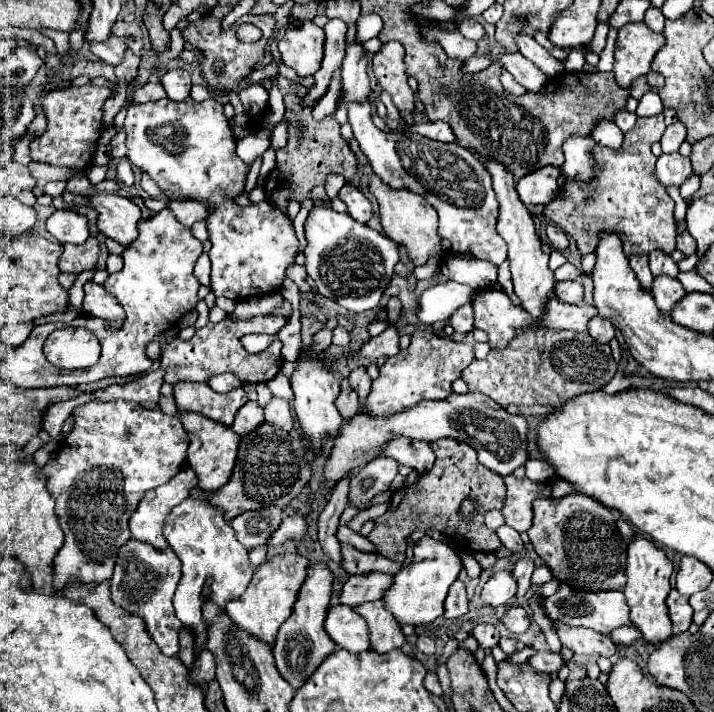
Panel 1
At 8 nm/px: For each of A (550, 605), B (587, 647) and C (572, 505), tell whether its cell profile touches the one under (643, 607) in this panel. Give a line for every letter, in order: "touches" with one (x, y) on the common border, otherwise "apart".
A: touches (628, 607)
B: apart
C: touches (625, 566)

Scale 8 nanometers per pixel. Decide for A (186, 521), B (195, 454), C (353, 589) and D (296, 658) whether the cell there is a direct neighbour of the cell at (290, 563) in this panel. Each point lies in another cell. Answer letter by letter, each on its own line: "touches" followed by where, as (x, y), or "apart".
A: touches (244, 590)
B: apart
C: apart
D: touches (293, 604)

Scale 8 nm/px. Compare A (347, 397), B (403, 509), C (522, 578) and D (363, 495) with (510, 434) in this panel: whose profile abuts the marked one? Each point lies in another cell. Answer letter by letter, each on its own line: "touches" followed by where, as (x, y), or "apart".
A: touches (355, 414)
B: touches (474, 450)
C: apart
D: touches (365, 464)

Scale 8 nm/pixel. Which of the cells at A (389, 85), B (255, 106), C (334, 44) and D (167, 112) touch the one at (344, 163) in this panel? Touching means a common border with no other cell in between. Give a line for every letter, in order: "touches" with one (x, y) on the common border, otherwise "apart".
A: apart
B: apart
C: touches (303, 106)
D: touches (277, 207)

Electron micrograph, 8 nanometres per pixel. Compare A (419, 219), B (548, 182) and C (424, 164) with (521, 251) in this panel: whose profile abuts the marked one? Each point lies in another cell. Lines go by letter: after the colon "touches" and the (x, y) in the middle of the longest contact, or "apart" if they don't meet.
A: apart
B: touches (520, 198)
C: touches (497, 221)

